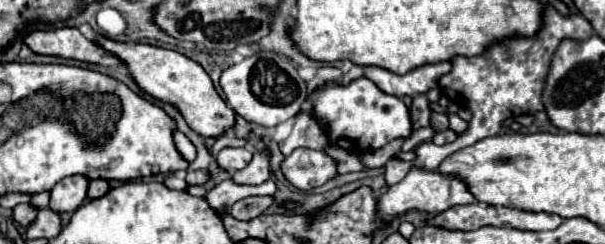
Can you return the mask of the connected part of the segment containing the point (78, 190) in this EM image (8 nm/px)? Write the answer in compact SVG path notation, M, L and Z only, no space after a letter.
M67 176L51 190L51 210L75 212L87 196L89 180L85 176Z

